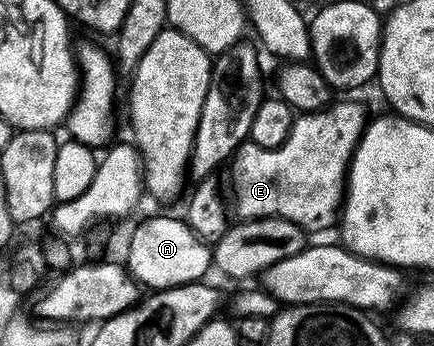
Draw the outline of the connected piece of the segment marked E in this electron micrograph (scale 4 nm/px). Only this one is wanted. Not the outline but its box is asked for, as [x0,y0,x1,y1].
[229,99,368,231]

